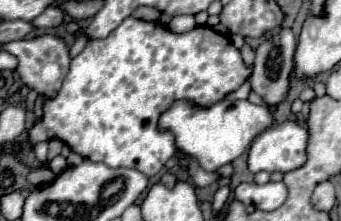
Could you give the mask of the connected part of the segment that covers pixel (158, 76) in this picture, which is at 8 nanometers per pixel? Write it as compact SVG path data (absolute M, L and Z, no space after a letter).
M127 17L105 39L89 39L85 49L71 61L71 69L63 79L63 87L55 97L43 101L43 115L27 131L31 145L43 139L61 139L85 159L101 161L109 167L133 167L147 177L157 175L169 157L175 155L175 137L167 129L159 129L159 117L175 101L191 101L191 105L215 105L227 93L251 75L241 53L227 35L217 33L209 25L197 25L187 33L173 33L163 23Z

